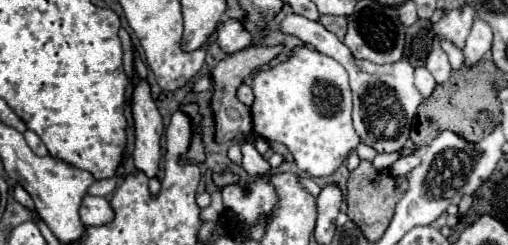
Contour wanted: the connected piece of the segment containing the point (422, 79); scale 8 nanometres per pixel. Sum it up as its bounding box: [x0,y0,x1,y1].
[416,66,436,98]

